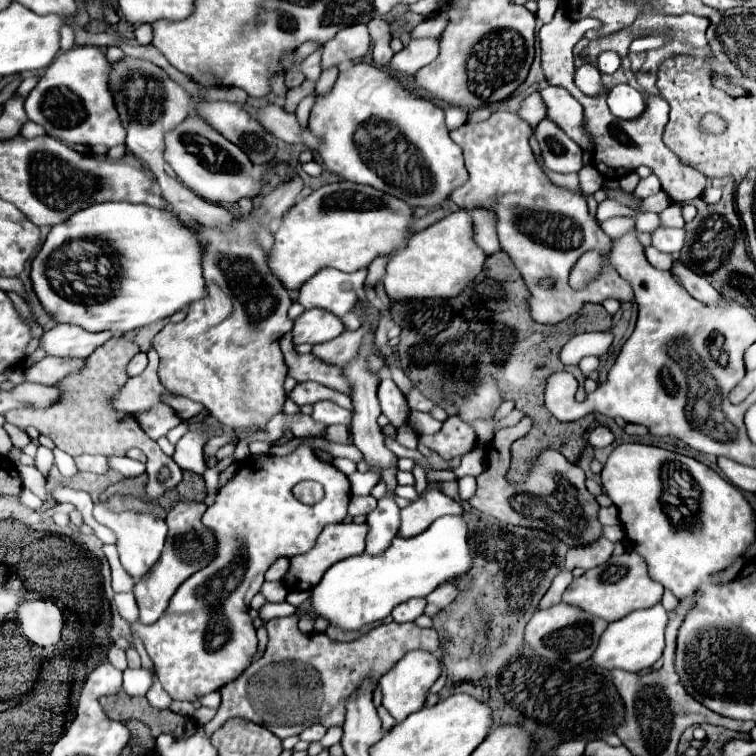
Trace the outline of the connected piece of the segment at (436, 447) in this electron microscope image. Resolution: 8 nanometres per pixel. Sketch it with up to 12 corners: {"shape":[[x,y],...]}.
{"shape":[[448,417],[438,435],[418,443],[450,461],[472,451],[476,433],[460,417]]}

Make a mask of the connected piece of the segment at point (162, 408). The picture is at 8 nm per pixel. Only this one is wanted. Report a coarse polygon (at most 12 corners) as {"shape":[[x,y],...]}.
{"shape":[[164,403],[136,413],[140,427],[158,441],[182,423]]}

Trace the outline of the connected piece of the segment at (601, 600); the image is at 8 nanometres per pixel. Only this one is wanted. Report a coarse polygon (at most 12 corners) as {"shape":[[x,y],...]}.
{"shape":[[636,551],[612,555],[562,601],[612,623],[656,605],[664,587]]}

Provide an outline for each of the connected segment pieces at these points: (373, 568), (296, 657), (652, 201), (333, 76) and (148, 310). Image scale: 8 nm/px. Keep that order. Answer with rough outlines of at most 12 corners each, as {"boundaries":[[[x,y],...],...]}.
{"boundaries":[[[440,517],[380,555],[334,563],[310,613],[342,631],[454,581],[464,519]],[[266,623],[266,653],[220,689],[234,717],[280,739],[342,725],[362,679],[436,631],[380,625],[350,643]],[[664,191],[648,197],[642,211],[664,211],[670,205]],[[338,69],[322,71],[314,89],[316,97],[324,97],[338,79]],[[90,205],[32,261],[56,323],[116,335],[206,293],[168,211]]]}

